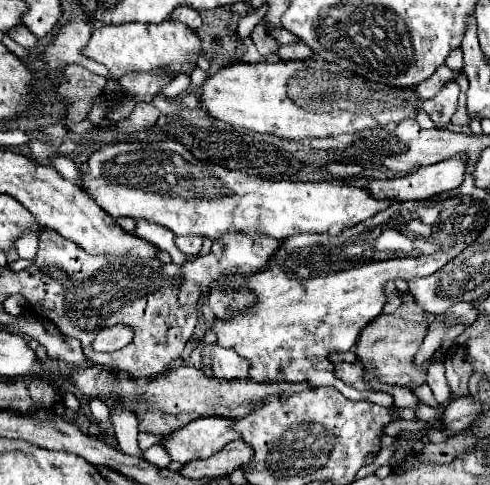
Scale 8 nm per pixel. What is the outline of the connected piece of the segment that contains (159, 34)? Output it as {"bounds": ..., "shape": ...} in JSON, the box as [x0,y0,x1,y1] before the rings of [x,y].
{"bounds":[85,21,201,79],"shape":[[[163,21],[161,25],[141,25],[141,23],[125,23],[125,25],[101,25],[93,31],[85,55],[103,63],[111,71],[111,79],[119,79],[127,73],[137,71],[155,71],[167,67],[171,77],[181,73],[191,75],[197,67],[197,55],[201,53],[201,41],[193,29],[185,29],[185,25],[177,25],[177,21]]]}

